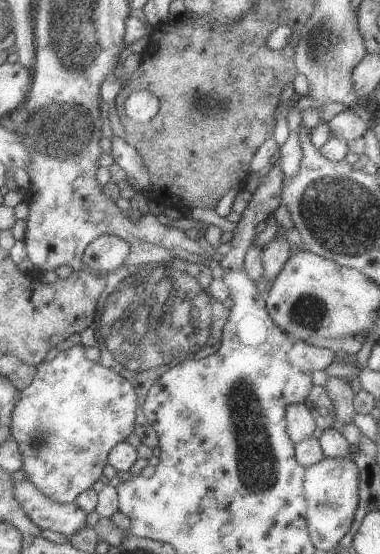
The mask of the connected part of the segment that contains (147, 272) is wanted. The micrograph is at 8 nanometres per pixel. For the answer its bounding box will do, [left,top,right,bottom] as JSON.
[90,257,232,452]

